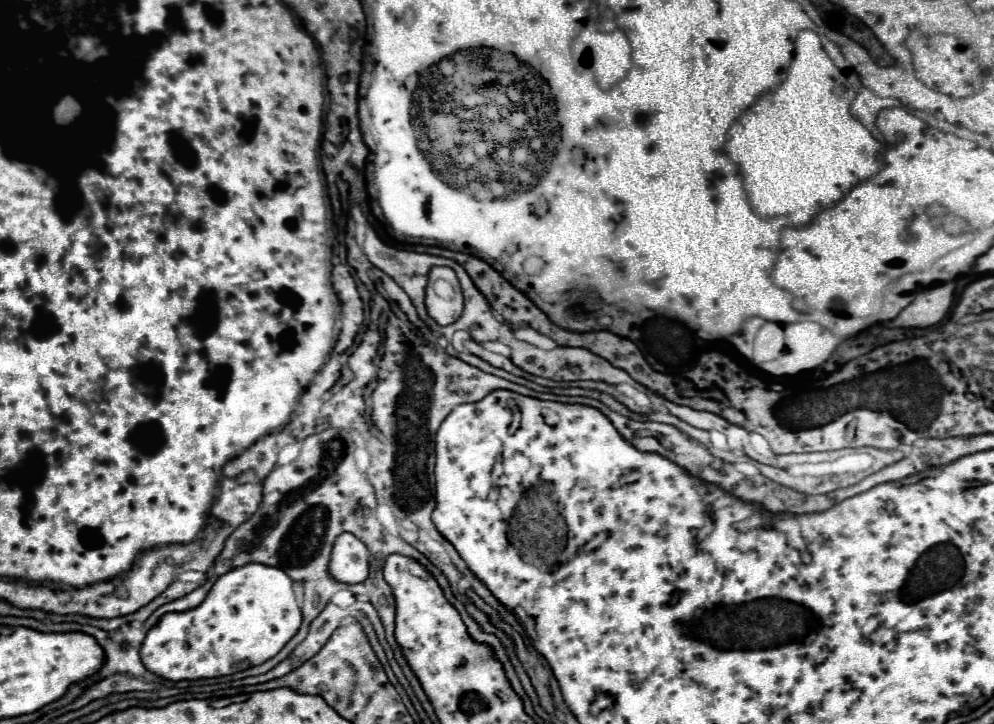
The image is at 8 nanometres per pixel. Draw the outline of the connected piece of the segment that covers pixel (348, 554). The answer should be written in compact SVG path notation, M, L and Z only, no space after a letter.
M340 534L334 542L330 574L344 584L358 584L368 578L370 552L362 540L352 534Z

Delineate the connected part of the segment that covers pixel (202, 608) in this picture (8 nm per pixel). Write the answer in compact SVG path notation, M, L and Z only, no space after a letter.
M246 564L220 576L206 600L186 612L168 612L142 642L144 666L166 680L198 680L228 676L276 656L302 622L294 582L280 568Z

